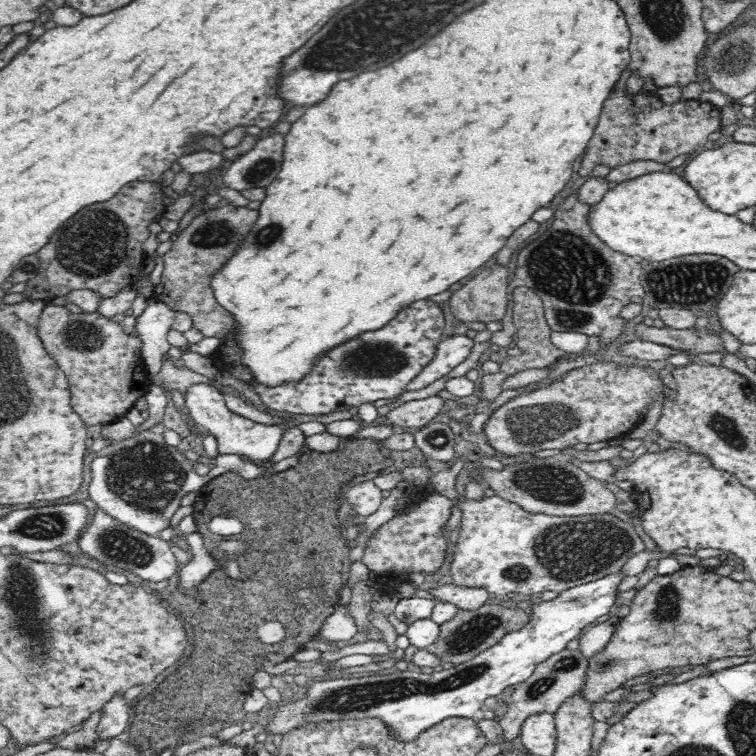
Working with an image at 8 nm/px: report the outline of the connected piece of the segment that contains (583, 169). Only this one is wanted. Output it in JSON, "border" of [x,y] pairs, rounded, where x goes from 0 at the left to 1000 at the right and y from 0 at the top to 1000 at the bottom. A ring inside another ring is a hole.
{"border":[[[813,119],[798,138],[778,197],[769,208],[763,233],[778,231],[788,218],[804,218],[806,225],[817,218],[832,217],[841,212],[862,212],[884,216],[899,205],[922,200],[931,193],[943,175],[954,172],[955,179],[968,179],[976,160],[956,168],[952,163],[952,143],[926,132],[903,132],[881,138],[869,124],[849,123],[832,127],[827,119]]]}

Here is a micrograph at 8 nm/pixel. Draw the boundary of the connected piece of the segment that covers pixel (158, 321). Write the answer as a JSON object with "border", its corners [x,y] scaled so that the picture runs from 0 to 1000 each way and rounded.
{"border":[[[198,394],[188,415],[180,419],[179,437],[189,452],[185,472],[201,511],[204,497],[214,489],[214,471],[226,459],[220,442],[230,429],[230,418],[233,418],[231,411],[221,402]]]}

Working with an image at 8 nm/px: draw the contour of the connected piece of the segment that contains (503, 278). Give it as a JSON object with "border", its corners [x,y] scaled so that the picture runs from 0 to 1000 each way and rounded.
{"border":[[[660,349],[632,358],[594,396],[598,415],[611,426],[664,423],[675,410],[672,356]]]}

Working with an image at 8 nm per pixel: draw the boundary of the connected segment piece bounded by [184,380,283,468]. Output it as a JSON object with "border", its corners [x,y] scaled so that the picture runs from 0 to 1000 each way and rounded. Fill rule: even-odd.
{"border":[[[274,503],[265,505],[265,508],[249,511],[249,516],[243,521],[243,533],[246,533],[246,542],[250,544],[254,556],[266,565],[274,566],[274,571],[287,579],[287,594],[291,602],[312,601],[325,603],[329,608],[339,611],[337,614],[341,616],[360,619],[361,615],[354,608],[360,608],[360,603],[365,598],[374,575],[374,562],[341,560],[304,544],[296,532],[296,522],[291,520],[291,513]]]}

